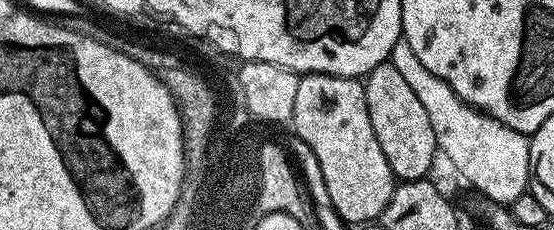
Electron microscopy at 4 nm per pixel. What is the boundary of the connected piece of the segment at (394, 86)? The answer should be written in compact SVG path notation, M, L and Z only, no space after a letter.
M391 61L378 64L371 73L363 76L362 82L370 125L374 125L374 137L378 137L382 153L386 153L393 176L400 181L425 178L432 162L438 159L438 148L434 128L430 125L430 117L422 101L418 101L418 96L412 92L402 73L394 69Z

